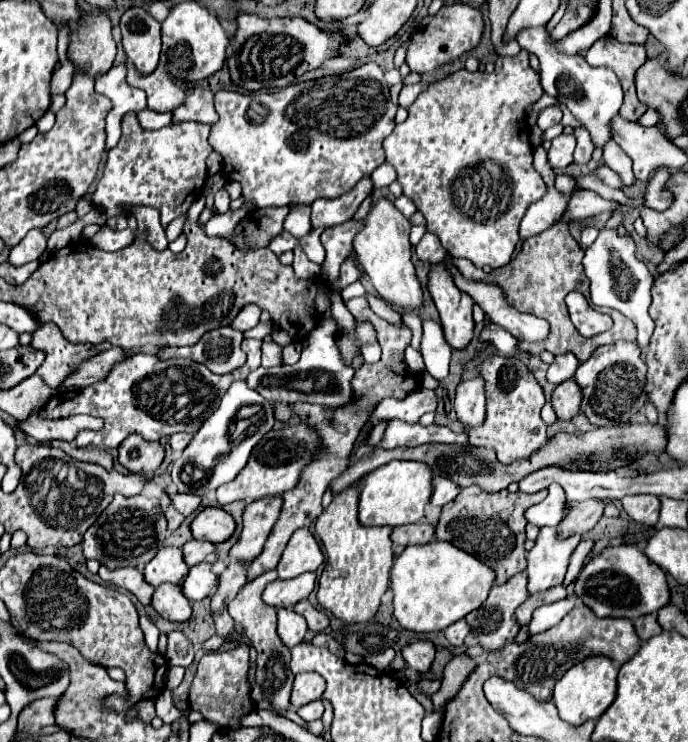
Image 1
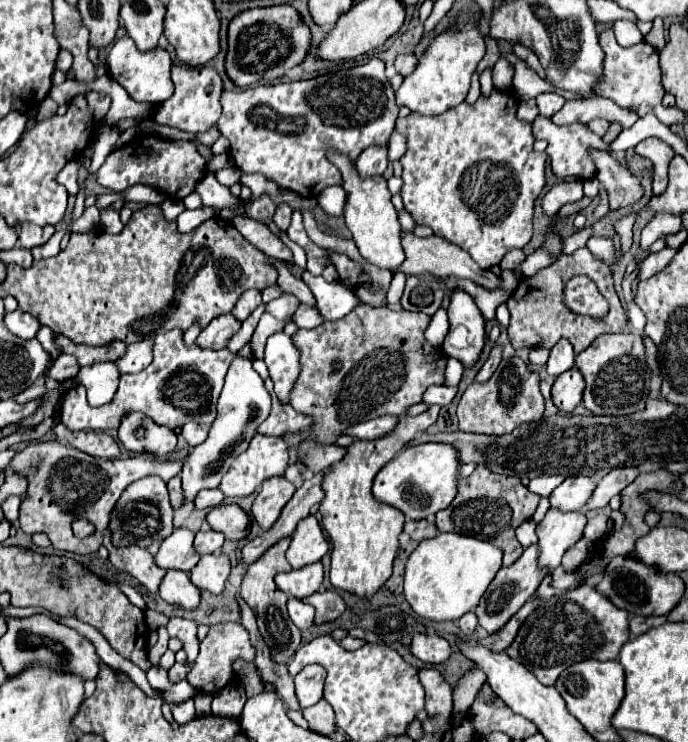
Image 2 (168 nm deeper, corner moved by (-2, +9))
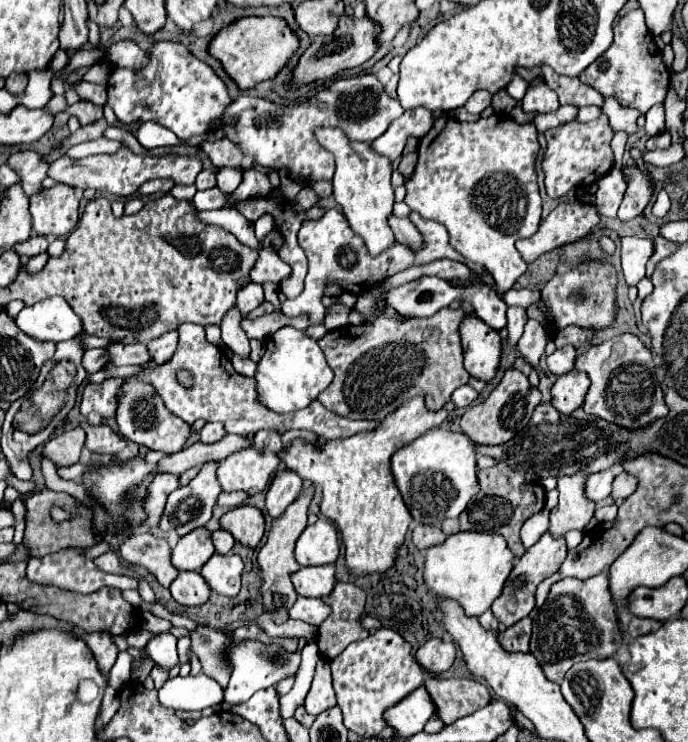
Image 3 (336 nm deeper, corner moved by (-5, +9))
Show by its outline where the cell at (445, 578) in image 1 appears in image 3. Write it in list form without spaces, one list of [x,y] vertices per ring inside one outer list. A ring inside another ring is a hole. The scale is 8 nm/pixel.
[[[457,532],[443,544],[427,550],[425,556],[425,584],[437,596],[447,596],[461,602],[467,616],[487,612],[513,570],[513,552],[507,548],[505,538],[487,532]]]

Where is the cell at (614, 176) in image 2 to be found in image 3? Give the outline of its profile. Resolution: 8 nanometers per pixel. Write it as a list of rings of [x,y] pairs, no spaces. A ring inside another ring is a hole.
[[[637,166],[623,168],[623,174],[627,174],[629,180],[627,180],[627,192],[625,192],[625,198],[619,206],[617,218],[619,220],[633,220],[635,216],[639,216],[645,210],[653,192],[649,188],[647,176]]]

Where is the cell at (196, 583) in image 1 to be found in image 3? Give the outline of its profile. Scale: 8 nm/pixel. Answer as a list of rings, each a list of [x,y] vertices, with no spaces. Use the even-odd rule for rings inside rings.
[[[213,554],[201,568],[201,574],[213,592],[223,596],[237,596],[241,590],[243,560],[233,554],[231,556]]]

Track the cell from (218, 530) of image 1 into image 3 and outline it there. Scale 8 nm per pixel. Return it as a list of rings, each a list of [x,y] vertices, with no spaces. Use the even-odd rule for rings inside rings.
[[[239,506],[229,510],[221,518],[221,526],[233,534],[233,538],[249,548],[255,548],[265,534],[263,512],[255,506]]]

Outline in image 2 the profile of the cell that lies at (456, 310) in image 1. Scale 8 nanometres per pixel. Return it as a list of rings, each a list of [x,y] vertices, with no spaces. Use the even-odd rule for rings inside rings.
[[[452,290],[450,292],[450,306],[448,306],[448,320],[450,328],[462,324],[468,330],[468,346],[454,348],[448,346],[444,352],[448,356],[458,358],[464,366],[472,366],[484,346],[484,318],[478,314],[478,306],[474,306],[474,300],[464,290]]]

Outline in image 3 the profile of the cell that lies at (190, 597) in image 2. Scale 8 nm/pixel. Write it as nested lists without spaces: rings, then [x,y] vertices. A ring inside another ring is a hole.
[[[199,570],[179,572],[179,578],[171,584],[171,594],[183,606],[201,606],[209,600],[211,588]]]

